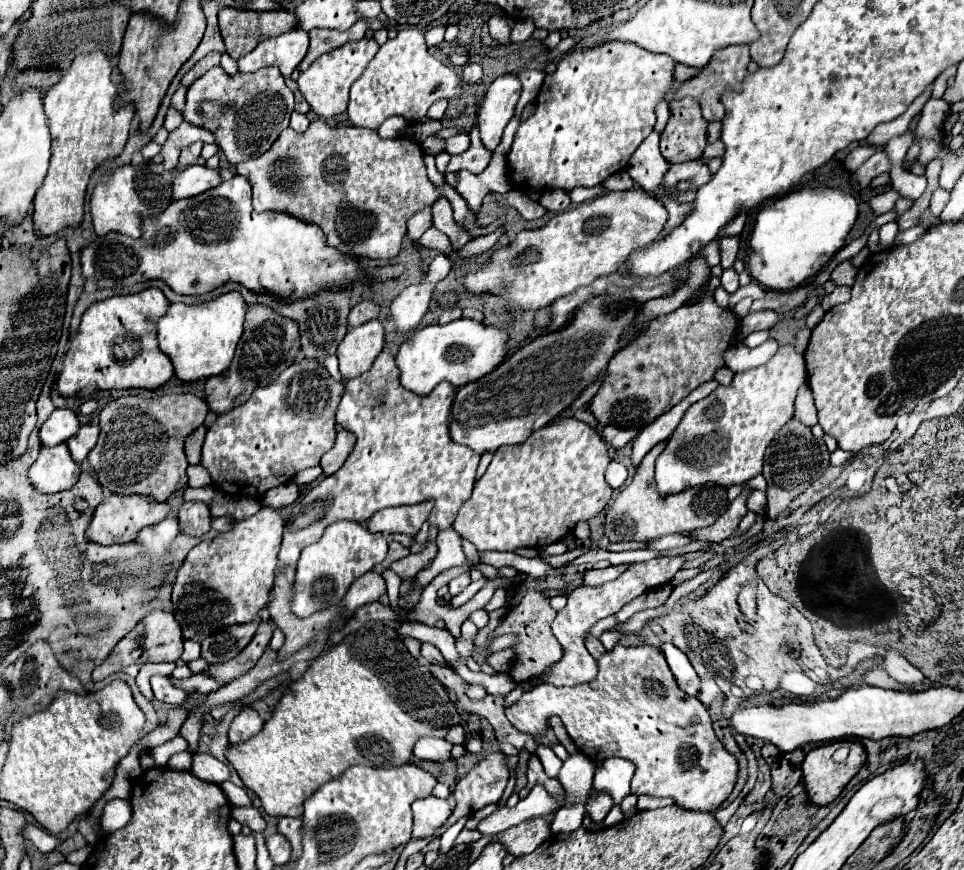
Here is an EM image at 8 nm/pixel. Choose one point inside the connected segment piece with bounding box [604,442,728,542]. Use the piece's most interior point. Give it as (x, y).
(638, 513)

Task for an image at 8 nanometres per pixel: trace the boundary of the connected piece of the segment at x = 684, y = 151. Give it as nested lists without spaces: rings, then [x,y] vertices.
[[[694,98],[672,100],[670,120],[662,132],[660,152],[670,164],[696,160],[706,146],[708,122],[700,114],[700,106]]]

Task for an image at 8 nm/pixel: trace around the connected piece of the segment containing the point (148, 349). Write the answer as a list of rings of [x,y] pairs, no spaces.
[[[158,288],[94,302],[84,312],[78,332],[70,340],[64,368],[58,376],[58,392],[62,396],[90,396],[96,390],[152,390],[166,384],[174,376],[174,364],[158,348],[156,322],[166,314],[168,304],[164,292]]]

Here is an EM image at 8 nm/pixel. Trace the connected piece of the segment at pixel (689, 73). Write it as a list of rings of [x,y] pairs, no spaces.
[[[676,64],[676,68],[674,68],[674,80],[678,80],[678,84],[696,76],[696,74],[698,74],[696,68],[690,68],[690,66],[684,66],[684,64]]]

